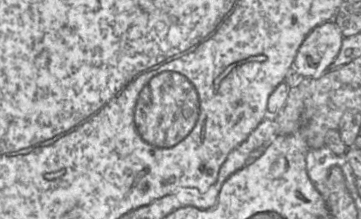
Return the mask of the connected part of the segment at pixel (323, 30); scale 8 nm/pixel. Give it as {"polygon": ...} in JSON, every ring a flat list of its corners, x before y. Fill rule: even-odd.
{"polygon":[[333,20,317,25,300,43,292,67,304,78,324,75,338,55,343,38]]}

